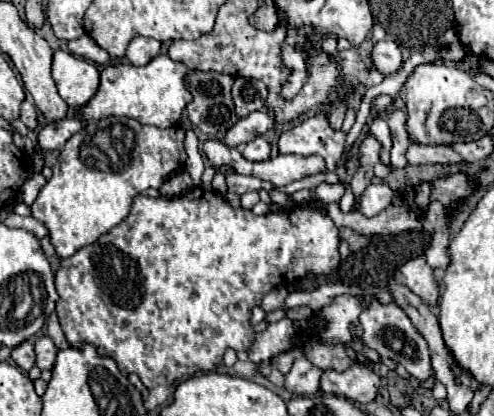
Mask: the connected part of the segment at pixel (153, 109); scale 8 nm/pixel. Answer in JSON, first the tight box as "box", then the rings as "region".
{"box":[75,55,193,129],"region":[[[157,55],[143,67],[113,61],[101,71],[101,83],[97,93],[79,111],[75,111],[75,115],[81,119],[83,125],[105,117],[131,117],[161,129],[175,127],[181,119],[185,105],[193,99],[183,83],[187,71],[189,69],[183,63],[177,63],[167,55]]]}

